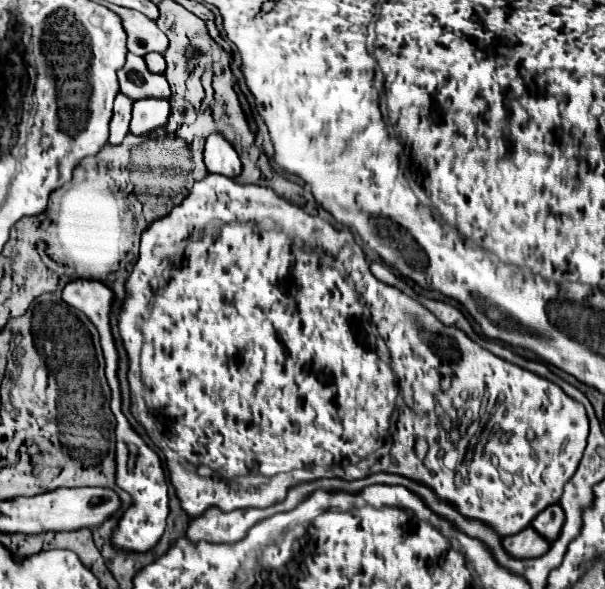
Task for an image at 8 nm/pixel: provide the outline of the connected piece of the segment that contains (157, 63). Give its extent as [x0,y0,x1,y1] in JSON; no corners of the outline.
[144,53,166,73]

